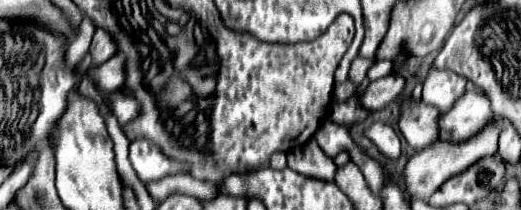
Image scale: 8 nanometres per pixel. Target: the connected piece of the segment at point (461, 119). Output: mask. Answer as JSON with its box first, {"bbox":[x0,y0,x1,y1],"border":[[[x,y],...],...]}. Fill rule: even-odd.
{"bbox":[439,93,495,141],"border":[[[465,93],[449,113],[439,119],[439,139],[467,141],[473,133],[479,133],[495,113],[489,109],[489,99],[483,93]]]}

